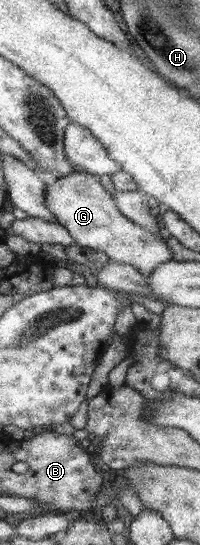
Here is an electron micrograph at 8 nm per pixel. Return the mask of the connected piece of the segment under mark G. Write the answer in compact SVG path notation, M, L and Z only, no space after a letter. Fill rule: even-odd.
M75 169L70 175L56 179L45 188L45 205L70 234L73 243L98 251L115 263L131 265L139 274L149 276L160 264L172 259L164 239L127 220L119 212L114 197L103 189L98 176Z

